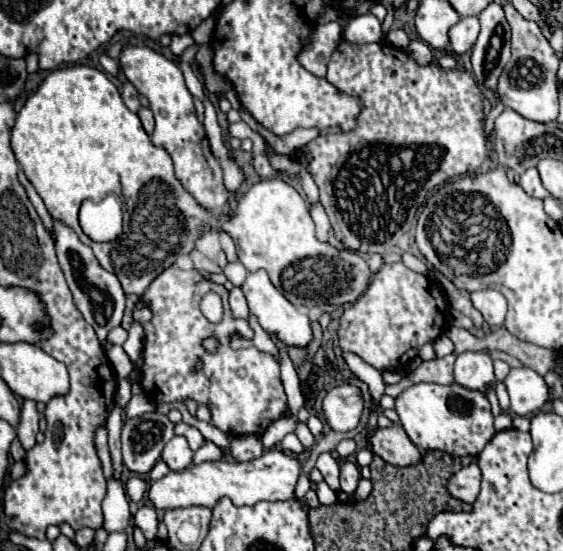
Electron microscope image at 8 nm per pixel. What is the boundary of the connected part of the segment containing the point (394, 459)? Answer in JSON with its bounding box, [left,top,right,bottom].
[370,425,422,467]

